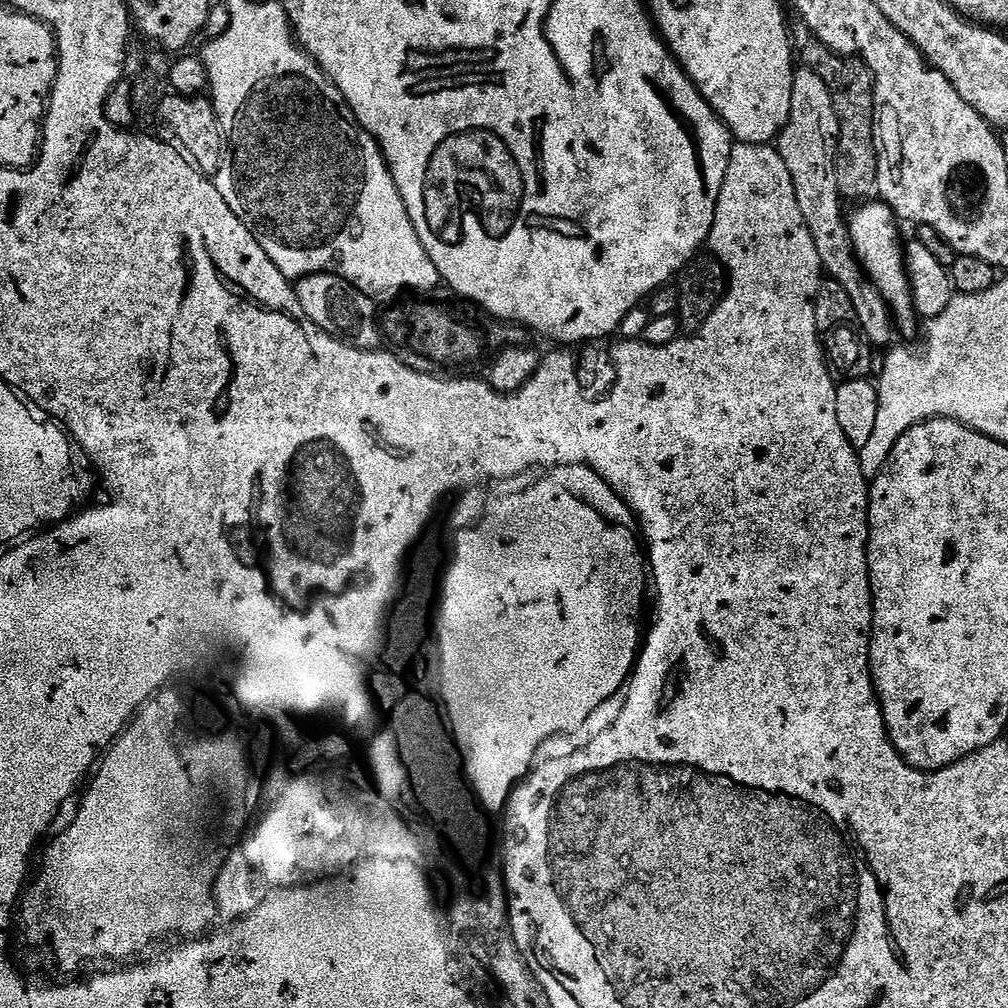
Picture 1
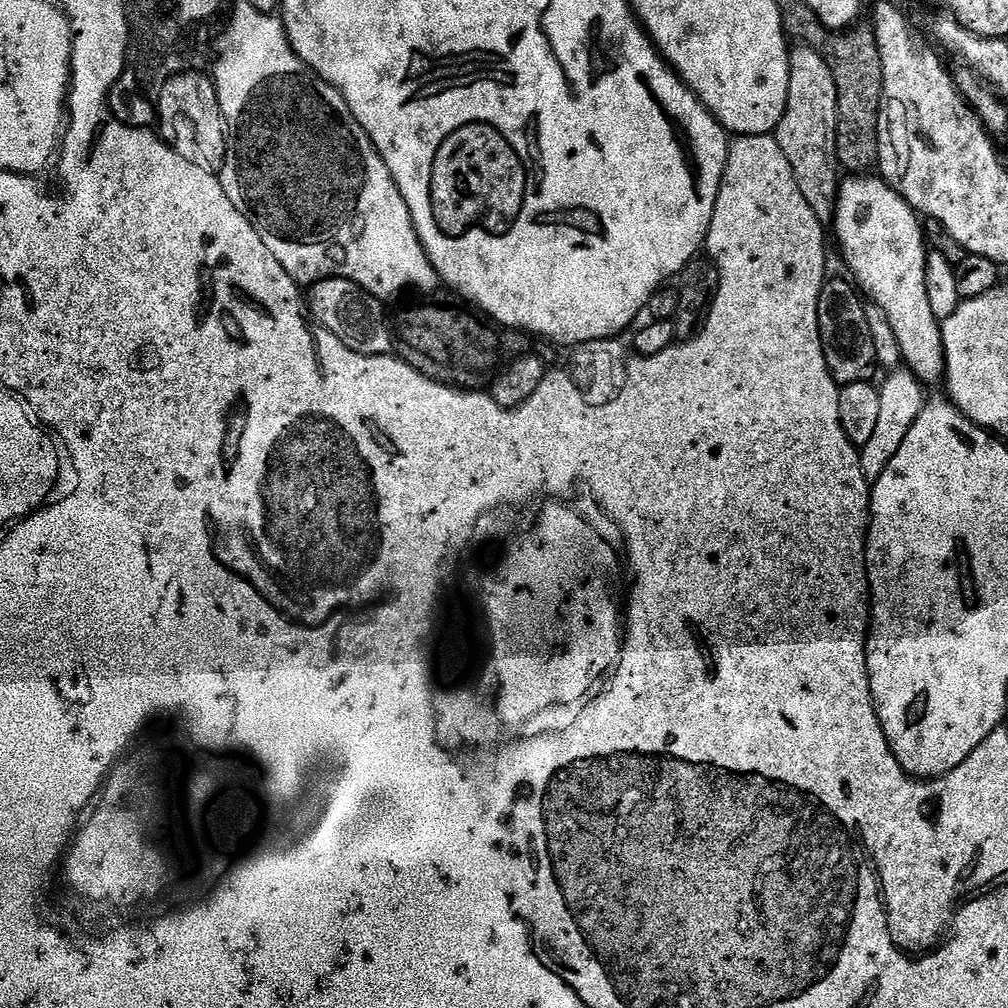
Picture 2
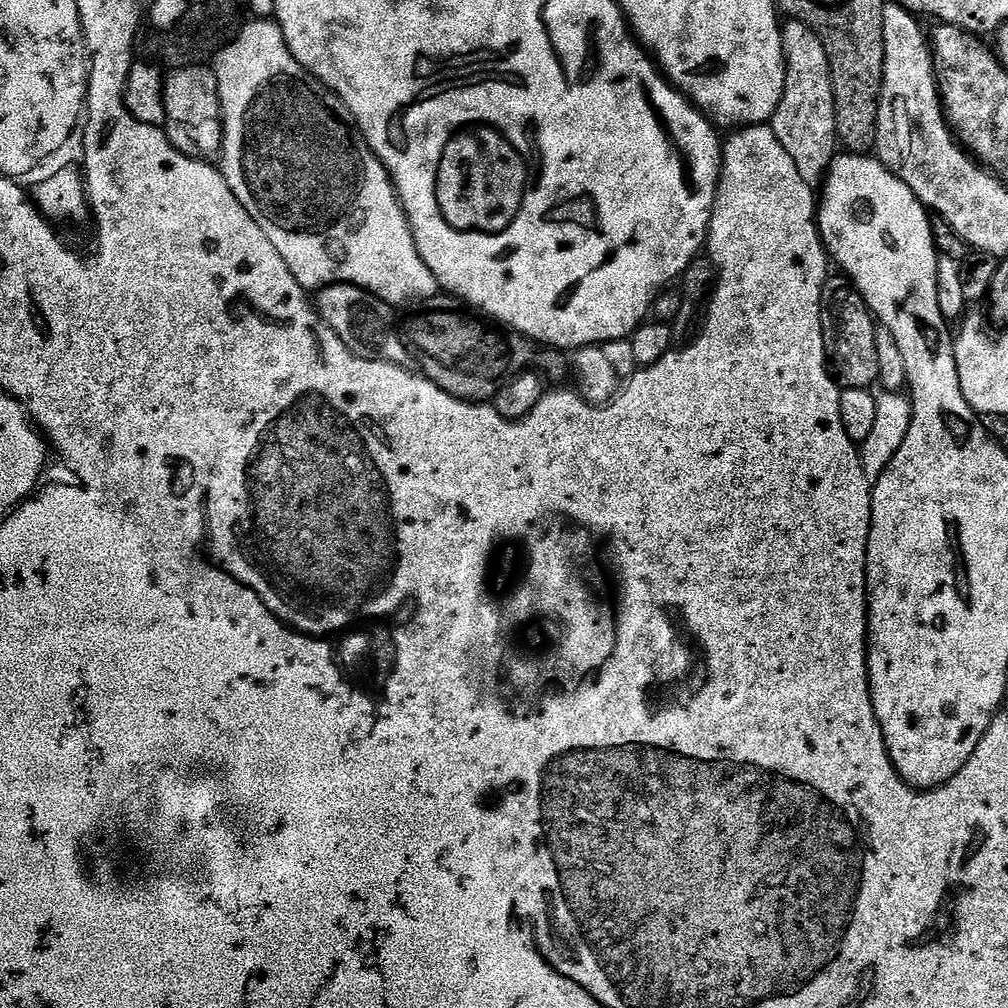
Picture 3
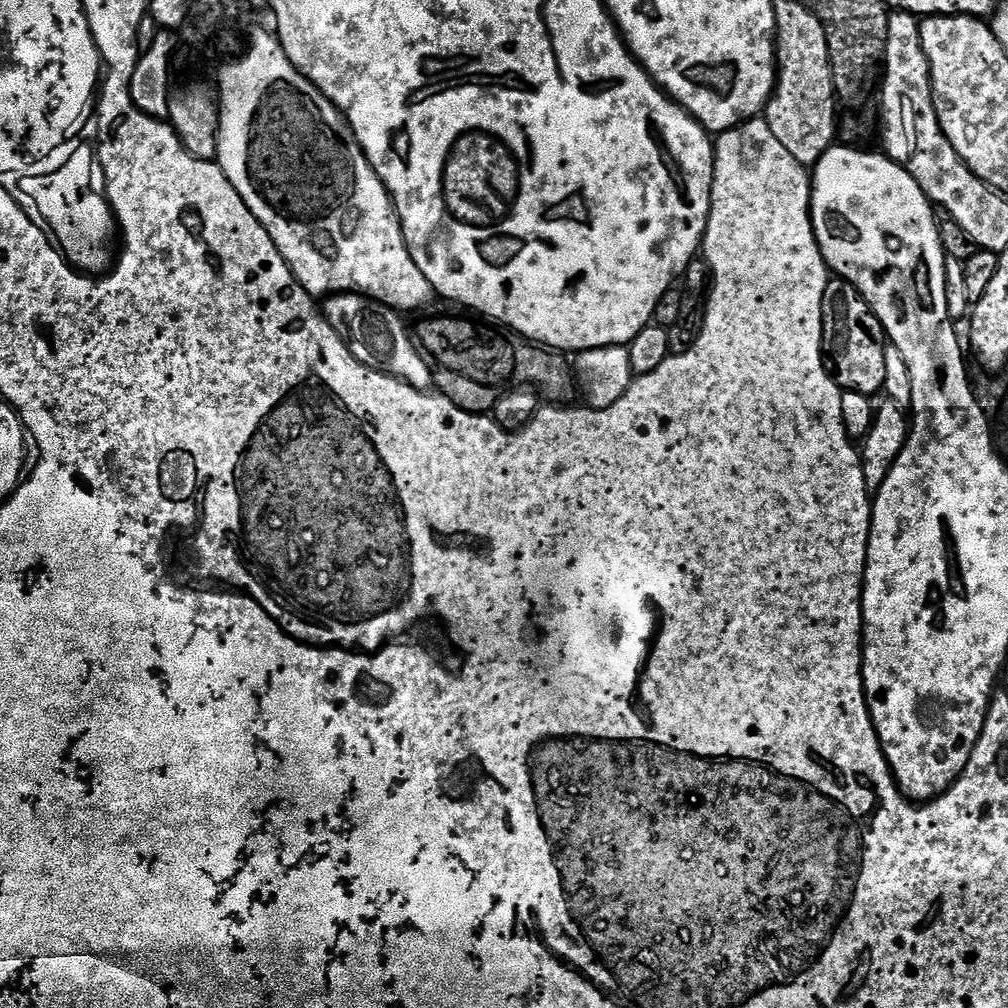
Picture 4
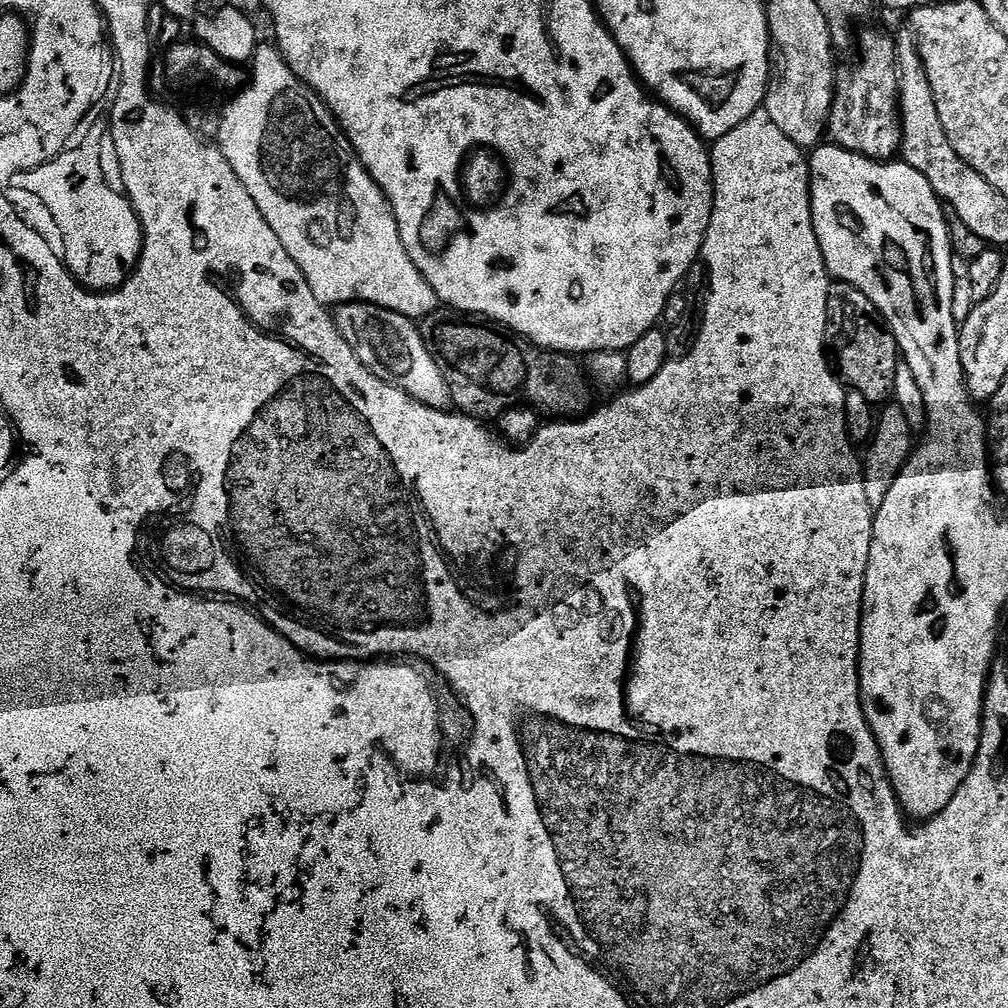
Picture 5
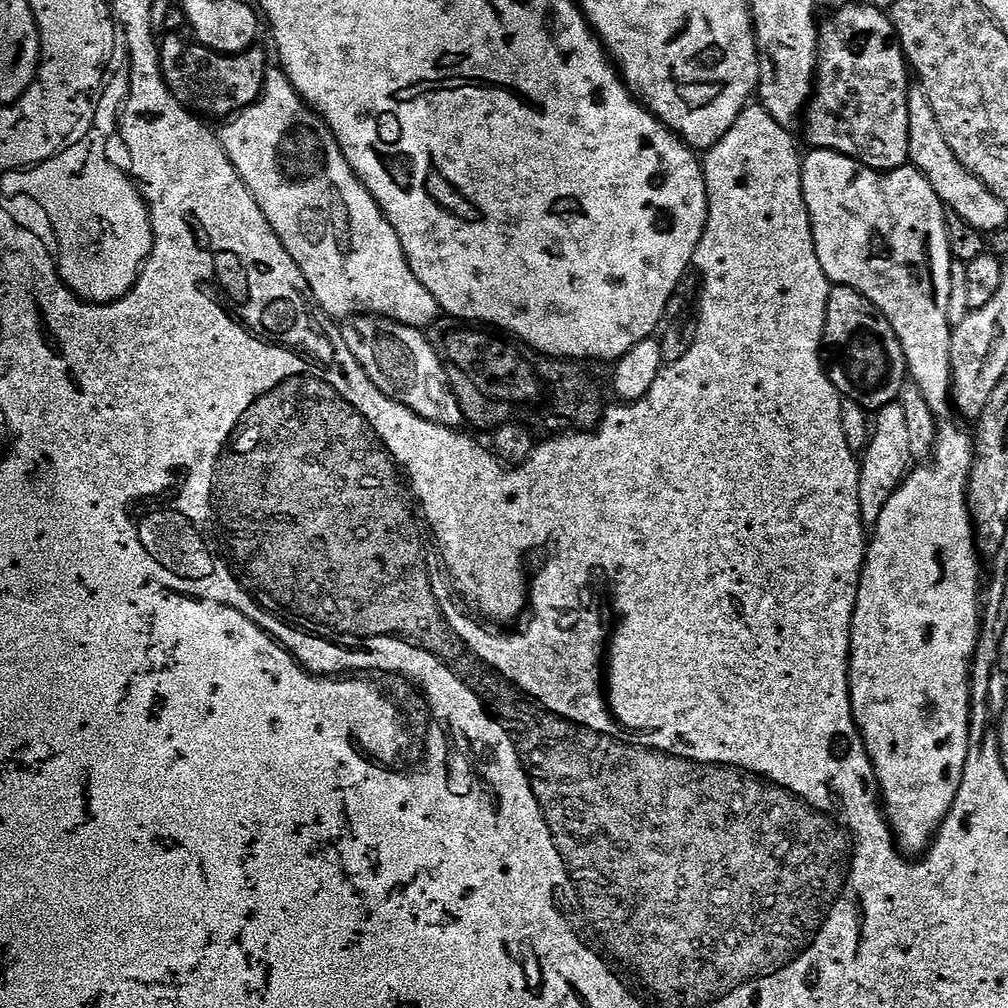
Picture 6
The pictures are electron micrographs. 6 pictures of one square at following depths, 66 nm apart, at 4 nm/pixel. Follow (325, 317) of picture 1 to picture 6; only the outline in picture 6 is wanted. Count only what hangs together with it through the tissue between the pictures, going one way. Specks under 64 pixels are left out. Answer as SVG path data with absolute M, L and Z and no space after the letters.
M354 316L343 325L342 331L346 346L350 346L354 358L364 367L374 386L378 386L378 390L382 390L392 400L399 401L412 412L435 424L459 429L465 423L464 411L460 408L458 398L448 380L448 370L444 367L444 361L421 329L399 324L396 320L386 320L382 316Z

